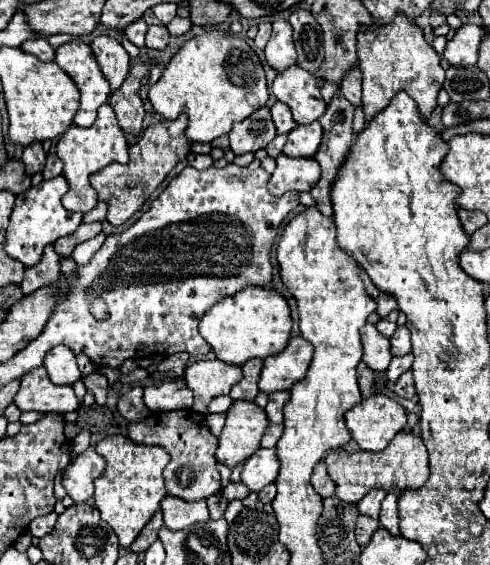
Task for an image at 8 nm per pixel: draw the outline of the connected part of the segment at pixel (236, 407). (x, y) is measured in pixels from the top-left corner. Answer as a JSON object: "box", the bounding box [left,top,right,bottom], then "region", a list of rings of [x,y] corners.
{"box":[217,401,269,469],"region":[[[235,401],[231,405],[231,409],[227,411],[227,421],[219,435],[217,461],[233,469],[237,463],[243,463],[245,459],[249,459],[259,449],[259,441],[267,429],[267,425],[269,425],[269,419],[265,417],[265,411],[261,407],[257,407],[253,401]]]}

